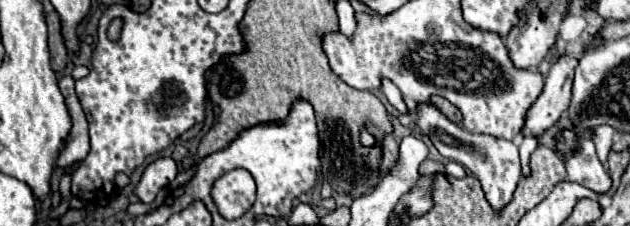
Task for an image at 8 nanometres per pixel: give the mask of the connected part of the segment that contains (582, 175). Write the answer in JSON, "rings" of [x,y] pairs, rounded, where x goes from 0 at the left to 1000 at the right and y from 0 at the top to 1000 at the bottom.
{"rings":[[[938,611],[922,619],[922,673],[916,690],[906,690],[900,717],[900,779],[906,805],[925,814],[944,850],[967,850],[970,832],[970,770],[967,752],[951,717],[944,637]]]}

